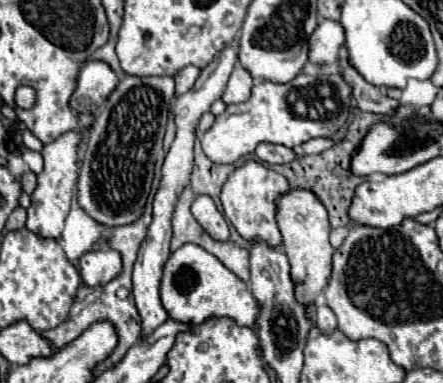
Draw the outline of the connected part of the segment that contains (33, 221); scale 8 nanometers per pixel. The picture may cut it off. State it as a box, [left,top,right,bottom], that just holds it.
[27,130,83,238]

